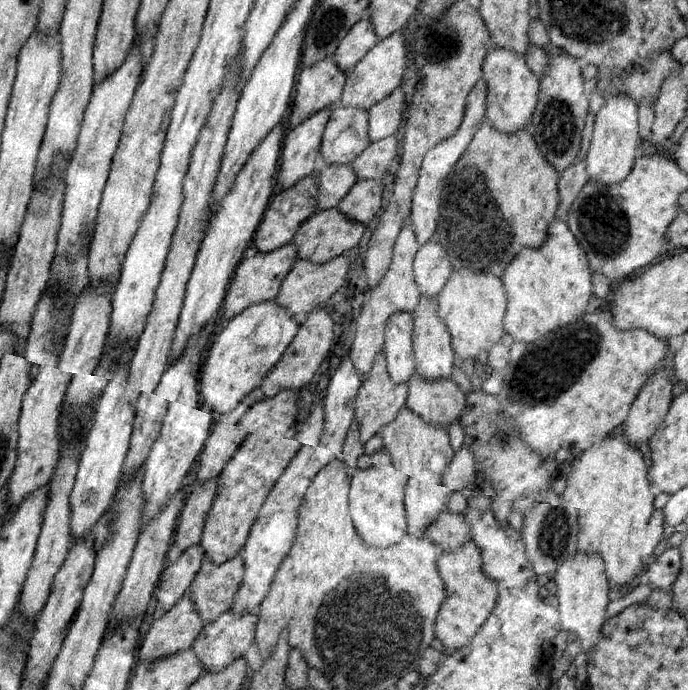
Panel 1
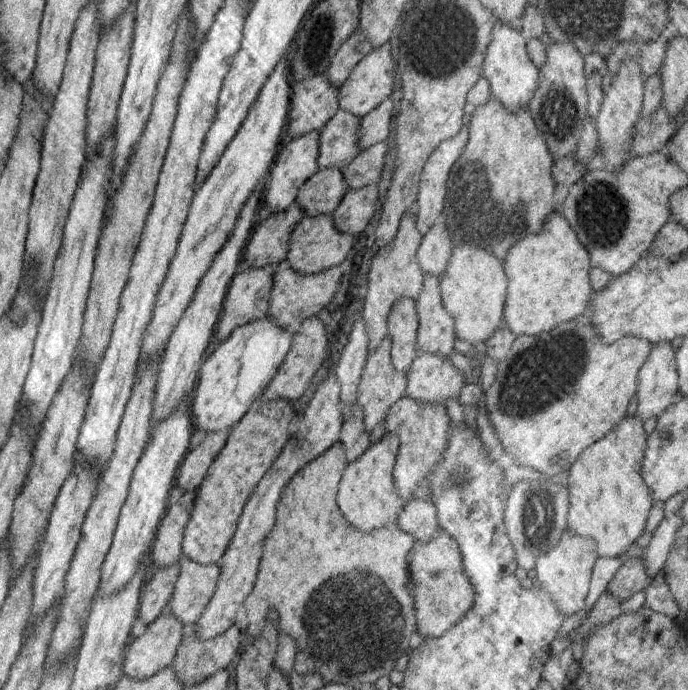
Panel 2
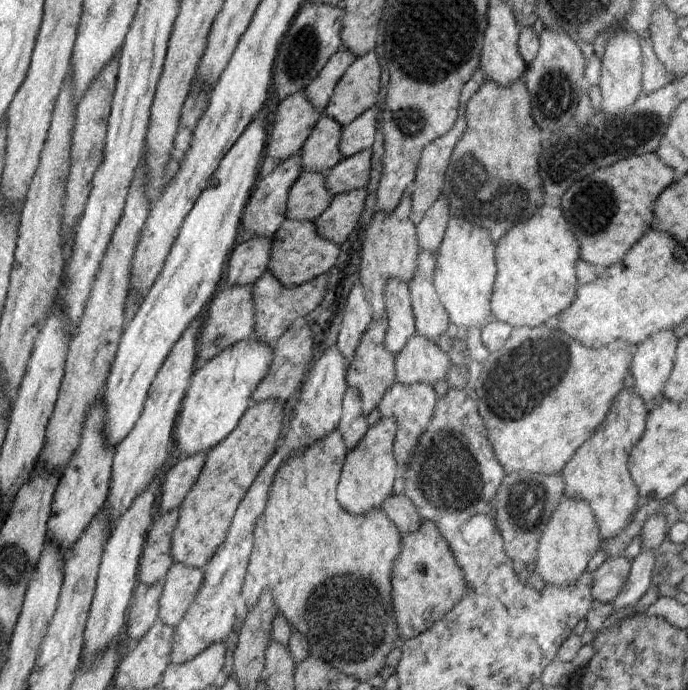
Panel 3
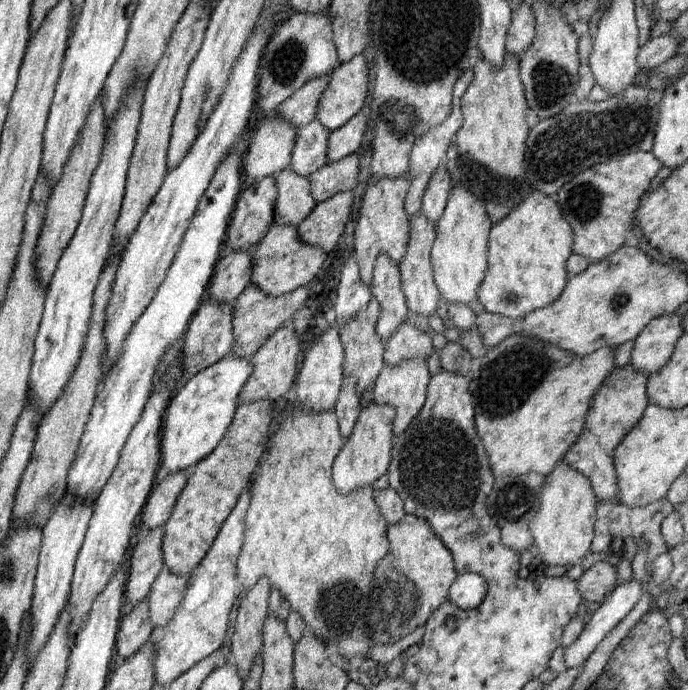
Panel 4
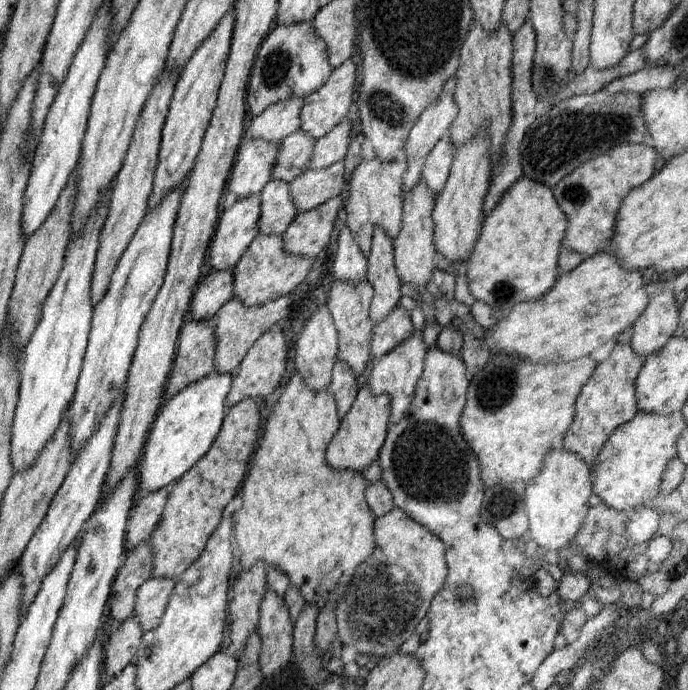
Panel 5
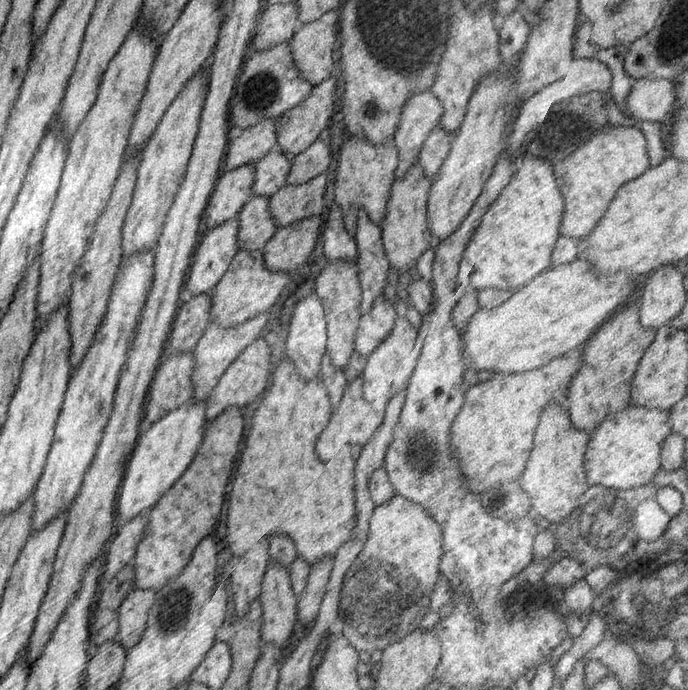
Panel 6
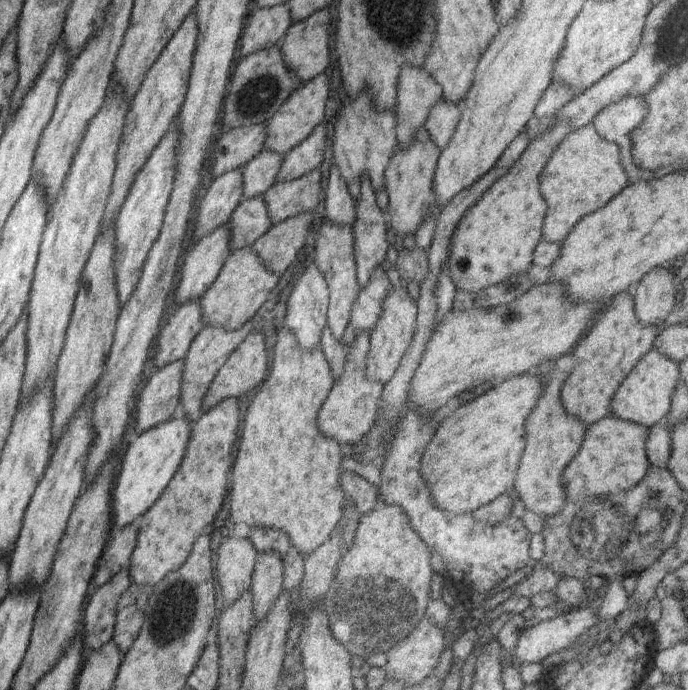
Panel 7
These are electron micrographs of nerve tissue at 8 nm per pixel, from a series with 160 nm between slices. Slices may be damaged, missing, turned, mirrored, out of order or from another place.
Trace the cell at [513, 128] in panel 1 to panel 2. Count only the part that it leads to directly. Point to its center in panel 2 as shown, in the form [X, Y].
[513, 78]

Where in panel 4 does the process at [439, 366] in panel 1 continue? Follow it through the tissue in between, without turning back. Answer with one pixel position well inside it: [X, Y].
[422, 296]

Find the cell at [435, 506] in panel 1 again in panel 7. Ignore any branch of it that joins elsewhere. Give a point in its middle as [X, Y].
[389, 339]

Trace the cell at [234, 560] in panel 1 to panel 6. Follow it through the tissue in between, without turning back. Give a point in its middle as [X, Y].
[133, 615]

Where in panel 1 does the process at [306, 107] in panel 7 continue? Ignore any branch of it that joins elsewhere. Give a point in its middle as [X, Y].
[380, 73]

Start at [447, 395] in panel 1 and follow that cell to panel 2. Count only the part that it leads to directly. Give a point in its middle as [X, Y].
[432, 379]

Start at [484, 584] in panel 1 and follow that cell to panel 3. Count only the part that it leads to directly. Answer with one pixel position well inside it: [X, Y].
[427, 583]

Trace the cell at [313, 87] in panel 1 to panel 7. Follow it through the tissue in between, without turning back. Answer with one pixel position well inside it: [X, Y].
[225, 194]

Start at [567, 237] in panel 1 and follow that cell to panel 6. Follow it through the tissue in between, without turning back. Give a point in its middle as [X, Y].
[514, 245]

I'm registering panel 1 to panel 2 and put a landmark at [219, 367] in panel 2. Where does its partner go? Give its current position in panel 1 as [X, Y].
[211, 365]

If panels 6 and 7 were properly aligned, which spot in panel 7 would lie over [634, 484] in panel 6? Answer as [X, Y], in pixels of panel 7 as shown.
[628, 494]

